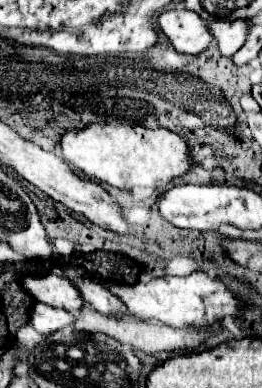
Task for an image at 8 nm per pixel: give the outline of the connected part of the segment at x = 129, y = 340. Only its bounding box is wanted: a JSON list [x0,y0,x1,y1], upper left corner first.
[73,305,215,355]

